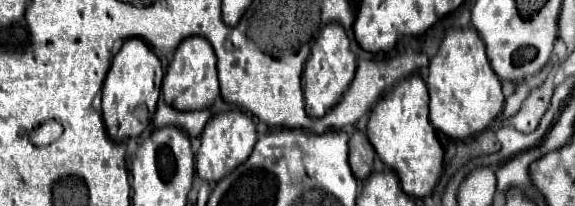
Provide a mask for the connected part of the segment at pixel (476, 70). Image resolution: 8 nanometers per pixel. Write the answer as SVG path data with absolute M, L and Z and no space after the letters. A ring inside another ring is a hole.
M450 29L446 33L436 57L430 61L426 87L430 93L430 123L434 129L454 137L456 141L488 129L490 121L504 105L502 83L496 79L484 51L484 43L480 43L474 29Z

